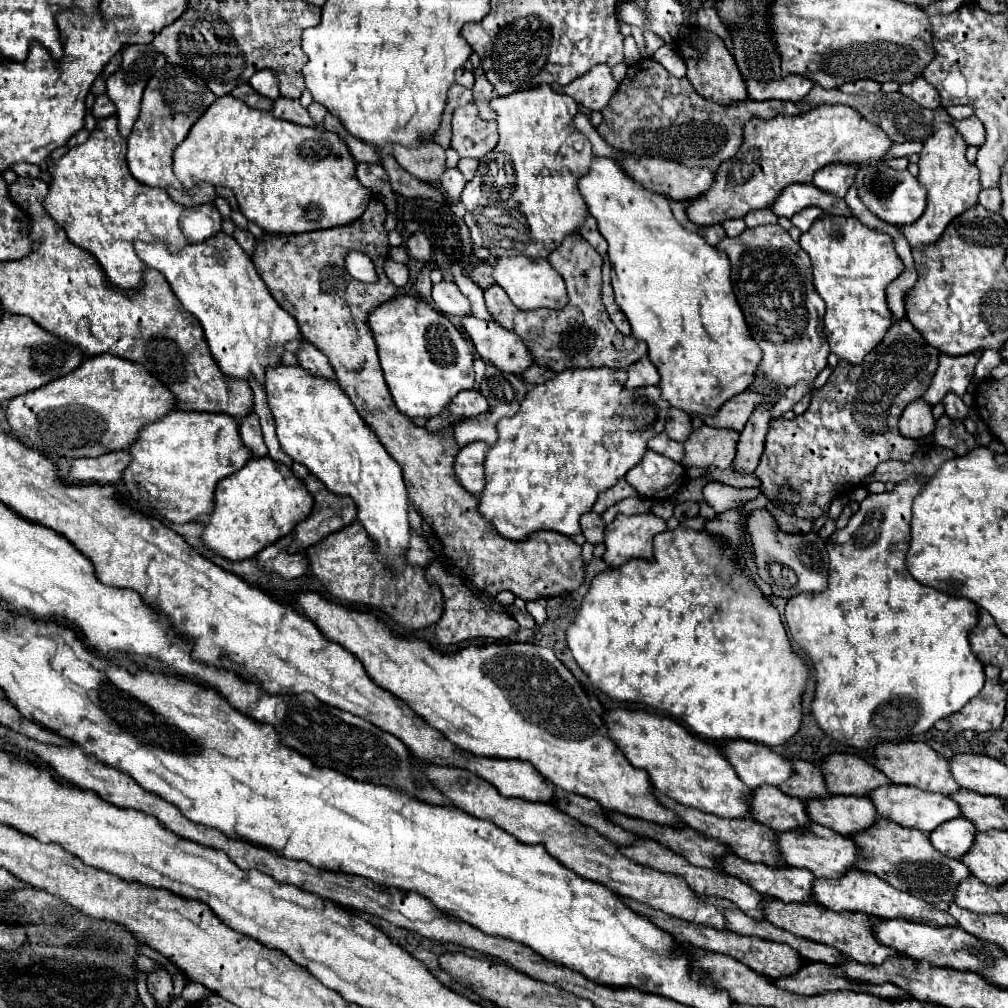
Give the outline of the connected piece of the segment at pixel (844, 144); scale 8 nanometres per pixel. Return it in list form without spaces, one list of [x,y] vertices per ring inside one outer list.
[[[824,104],[818,108],[812,108],[810,112],[798,114],[798,116],[782,116],[778,114],[772,120],[748,120],[742,128],[744,132],[744,142],[738,150],[738,154],[716,168],[718,176],[714,176],[714,188],[710,192],[704,192],[698,196],[698,200],[690,200],[686,206],[688,220],[698,224],[698,226],[714,226],[722,224],[724,220],[730,218],[744,218],[752,210],[762,210],[770,208],[770,204],[780,196],[782,188],[790,186],[792,182],[812,182],[814,172],[820,168],[832,164],[832,162],[856,162],[856,164],[874,164],[880,162],[886,150],[892,146],[890,138],[880,130],[874,128],[868,120],[864,120],[854,108],[850,106],[832,106]]]

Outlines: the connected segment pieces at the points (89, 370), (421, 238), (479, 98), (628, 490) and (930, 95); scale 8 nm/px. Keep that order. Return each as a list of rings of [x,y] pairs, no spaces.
[[[100,354],[94,358],[86,358],[74,372],[34,392],[16,396],[14,400],[8,402],[6,416],[8,416],[8,424],[12,432],[18,434],[28,446],[40,450],[42,454],[82,458],[82,456],[102,456],[112,450],[130,448],[136,442],[138,432],[146,424],[164,418],[174,408],[176,408],[174,394],[160,380],[156,380],[146,368],[142,368],[140,364],[128,362],[120,356]]]
[[[414,232],[406,241],[406,250],[412,258],[420,260],[420,262],[428,262],[432,248],[430,248],[430,240],[426,240],[426,234],[422,232]]]
[[[476,76],[476,82],[472,86],[472,92],[474,92],[474,98],[472,98],[472,104],[478,106],[478,116],[482,120],[494,120],[494,112],[488,108],[490,100],[494,98],[494,88],[492,84],[484,78],[484,76]]]
[[[620,478],[616,486],[612,486],[612,488],[608,488],[608,490],[604,490],[604,492],[598,494],[598,500],[596,500],[596,504],[594,504],[592,510],[596,514],[604,514],[610,506],[618,504],[620,500],[624,500],[628,496],[636,496],[636,490],[624,478]]]
[[[918,78],[918,80],[912,80],[910,84],[902,84],[900,86],[900,92],[908,98],[912,98],[914,102],[922,104],[924,108],[938,108],[940,106],[940,94],[936,92],[936,88],[932,88],[924,78]]]

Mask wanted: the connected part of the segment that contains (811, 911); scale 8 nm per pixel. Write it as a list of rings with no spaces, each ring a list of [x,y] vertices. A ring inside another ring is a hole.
[[[764,898],[766,900],[766,920],[772,922],[774,926],[778,928],[784,928],[800,938],[810,938],[814,942],[820,942],[820,944],[828,944],[828,946],[834,946],[838,948],[840,952],[844,954],[850,954],[856,962],[860,964],[882,964],[886,958],[892,958],[892,956],[898,956],[896,950],[880,944],[872,930],[870,930],[870,922],[868,922],[868,916],[866,914],[856,914],[856,912],[834,912],[830,908],[824,908],[824,906],[818,906],[818,904],[782,904],[780,900],[774,900],[774,898]]]

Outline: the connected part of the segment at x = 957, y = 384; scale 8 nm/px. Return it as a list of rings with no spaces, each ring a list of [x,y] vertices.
[[[982,350],[974,354],[964,354],[964,356],[940,354],[938,370],[922,398],[928,404],[938,404],[948,392],[958,392],[958,396],[962,396],[974,376],[974,368],[980,356],[982,356]]]

